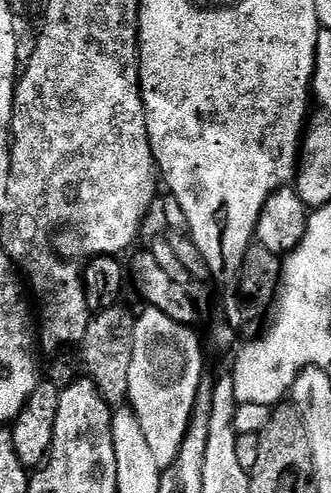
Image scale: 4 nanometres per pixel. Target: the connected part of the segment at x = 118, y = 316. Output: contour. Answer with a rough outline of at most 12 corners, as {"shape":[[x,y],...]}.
{"shape":[[119,304],[91,317],[85,377],[111,408],[129,399],[135,315]]}

